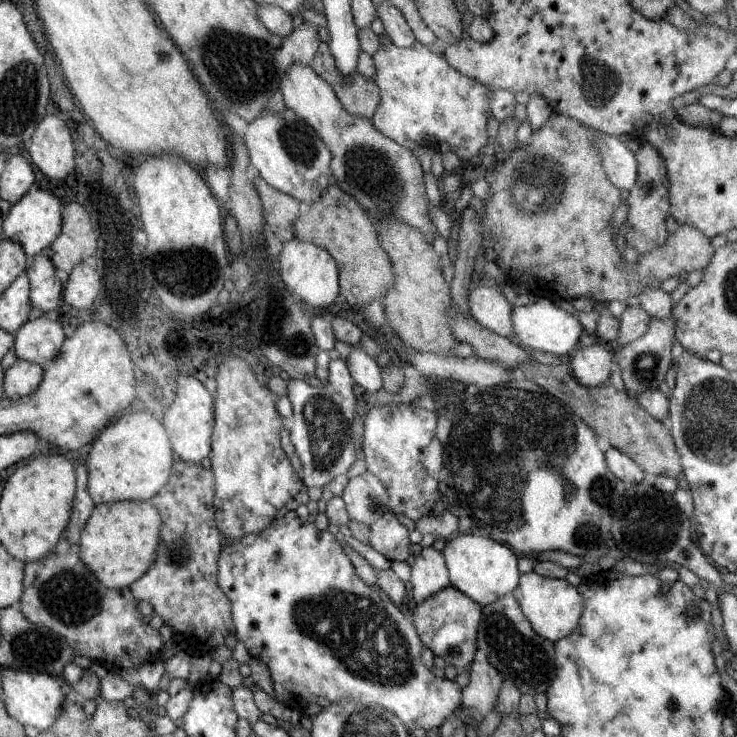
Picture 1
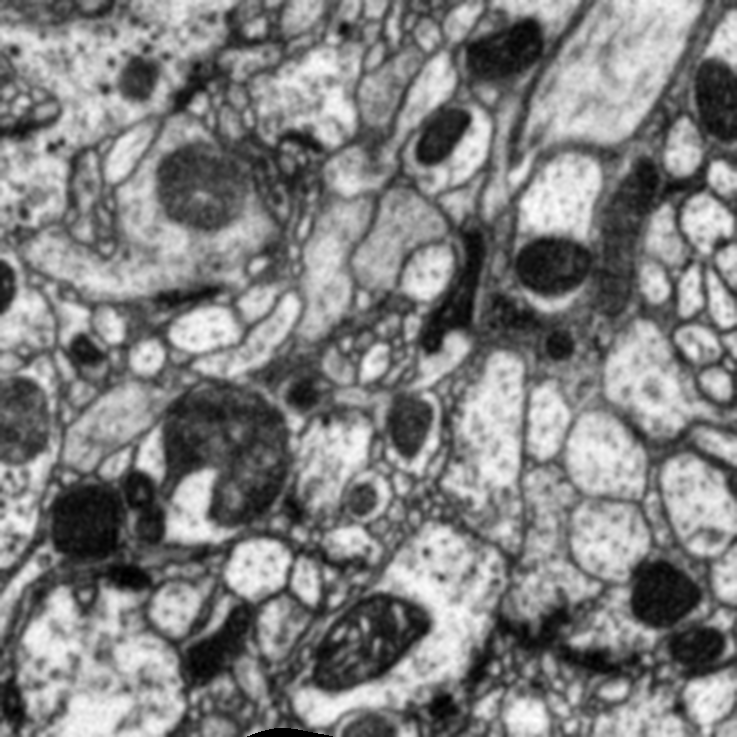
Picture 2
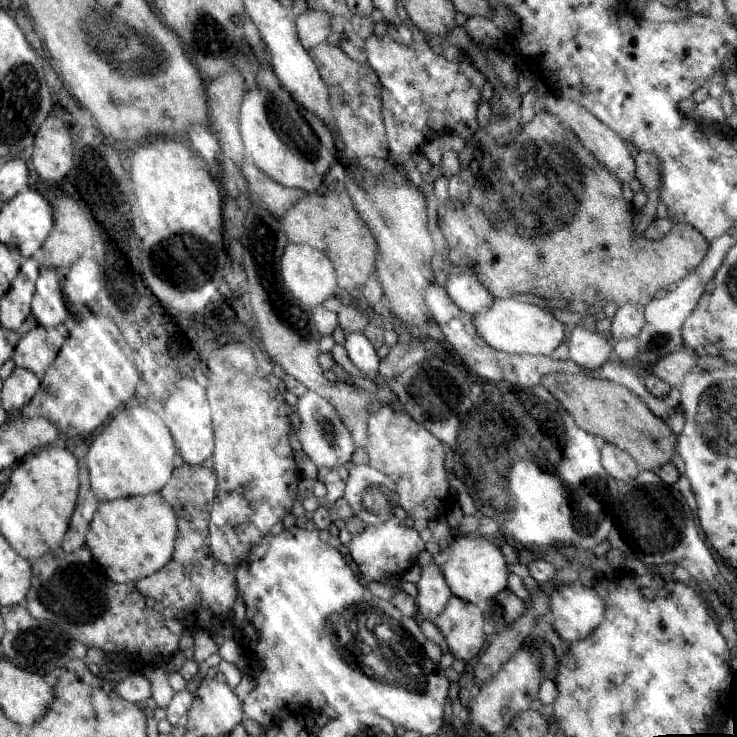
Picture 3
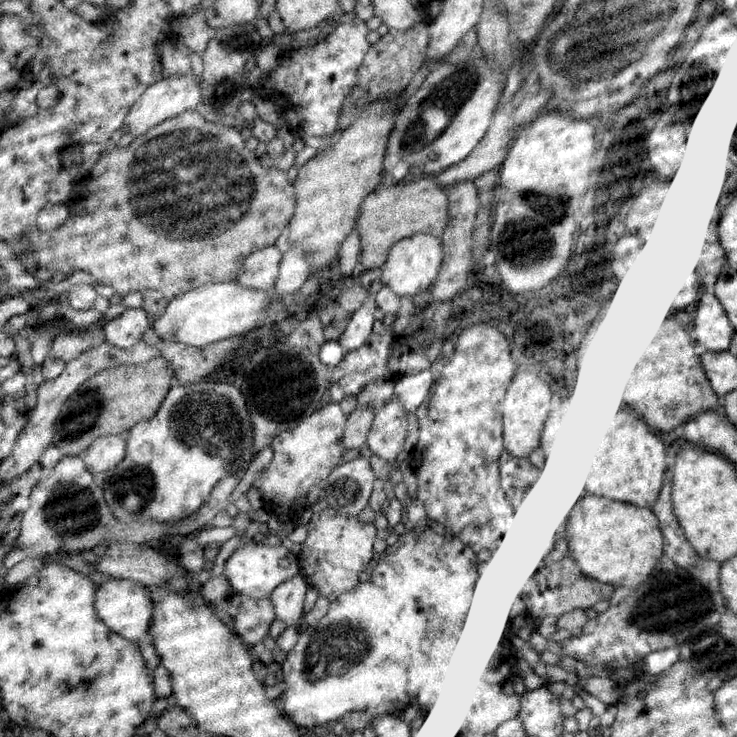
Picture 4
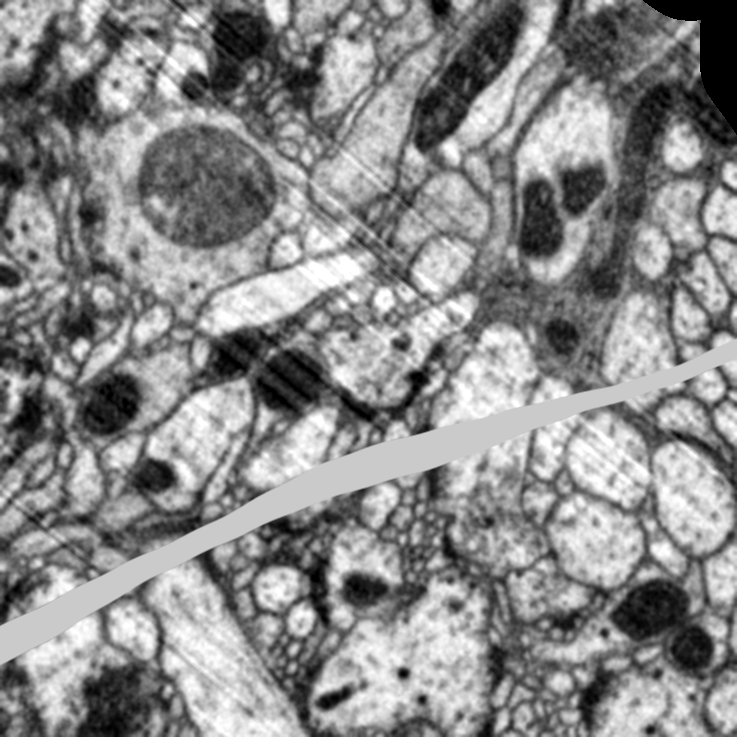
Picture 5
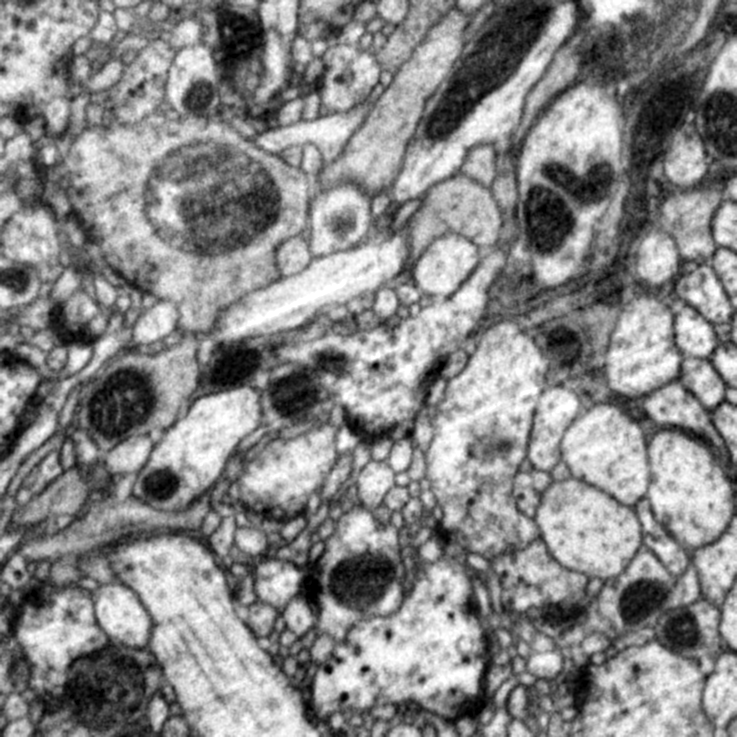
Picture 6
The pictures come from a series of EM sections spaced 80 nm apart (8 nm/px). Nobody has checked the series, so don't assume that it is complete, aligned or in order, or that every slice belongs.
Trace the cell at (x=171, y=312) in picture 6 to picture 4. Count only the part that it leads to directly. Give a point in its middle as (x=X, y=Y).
(x=124, y=332)

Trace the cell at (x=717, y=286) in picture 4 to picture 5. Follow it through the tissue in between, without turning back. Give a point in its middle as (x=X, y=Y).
(x=699, y=272)

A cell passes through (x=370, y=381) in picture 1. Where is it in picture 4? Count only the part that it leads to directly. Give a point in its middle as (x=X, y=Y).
(x=359, y=329)

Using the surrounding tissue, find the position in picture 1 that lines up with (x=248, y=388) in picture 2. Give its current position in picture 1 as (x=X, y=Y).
(x=488, y=388)

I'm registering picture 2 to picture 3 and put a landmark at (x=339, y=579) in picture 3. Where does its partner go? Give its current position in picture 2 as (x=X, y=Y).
(x=397, y=579)

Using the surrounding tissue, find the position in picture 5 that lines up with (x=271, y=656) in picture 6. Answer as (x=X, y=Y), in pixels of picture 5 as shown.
(x=274, y=664)

